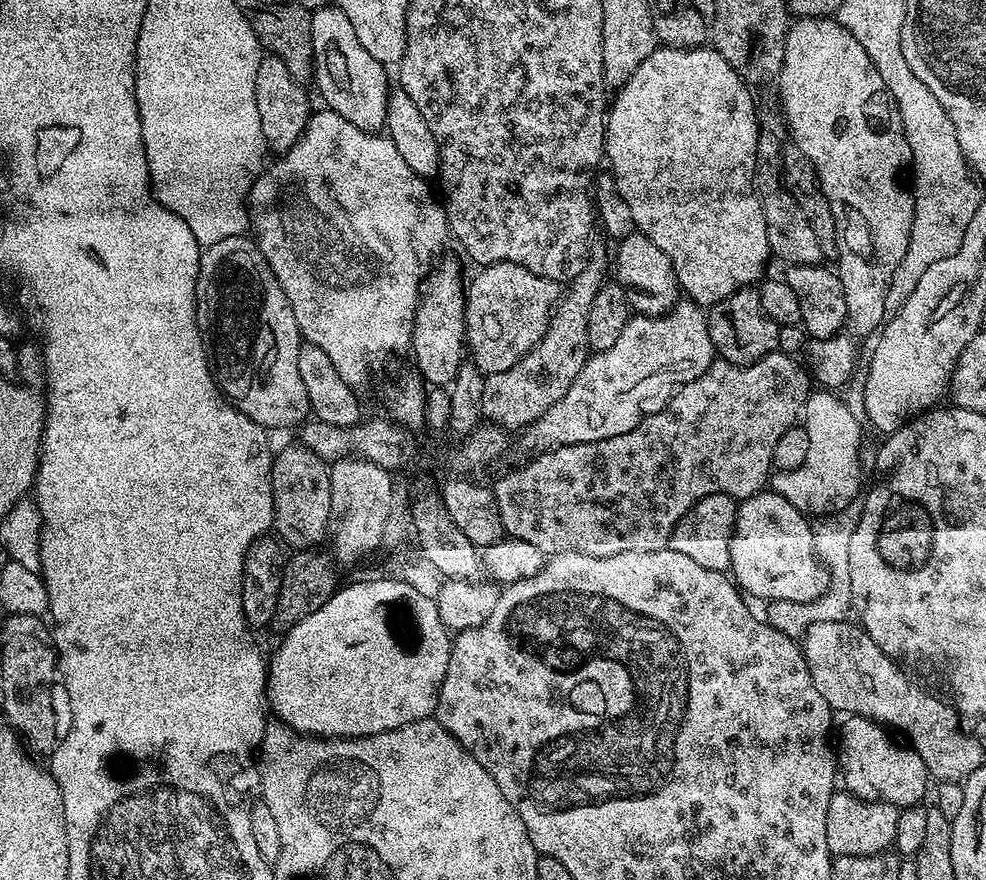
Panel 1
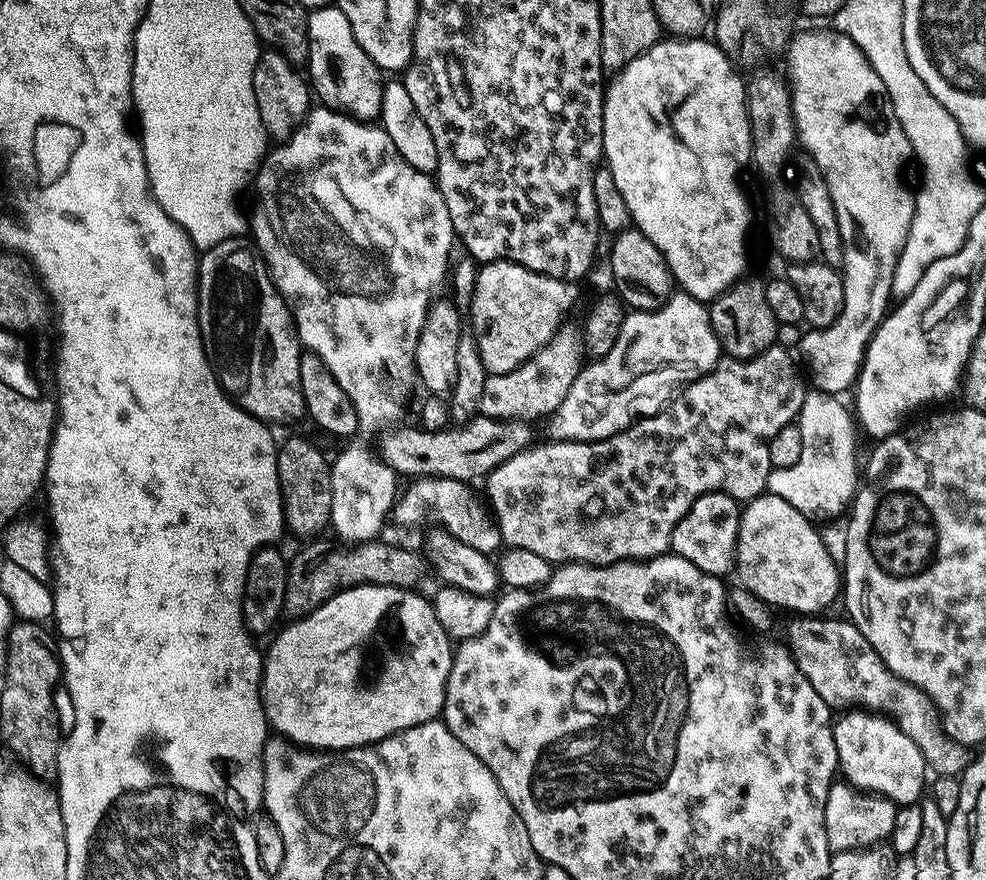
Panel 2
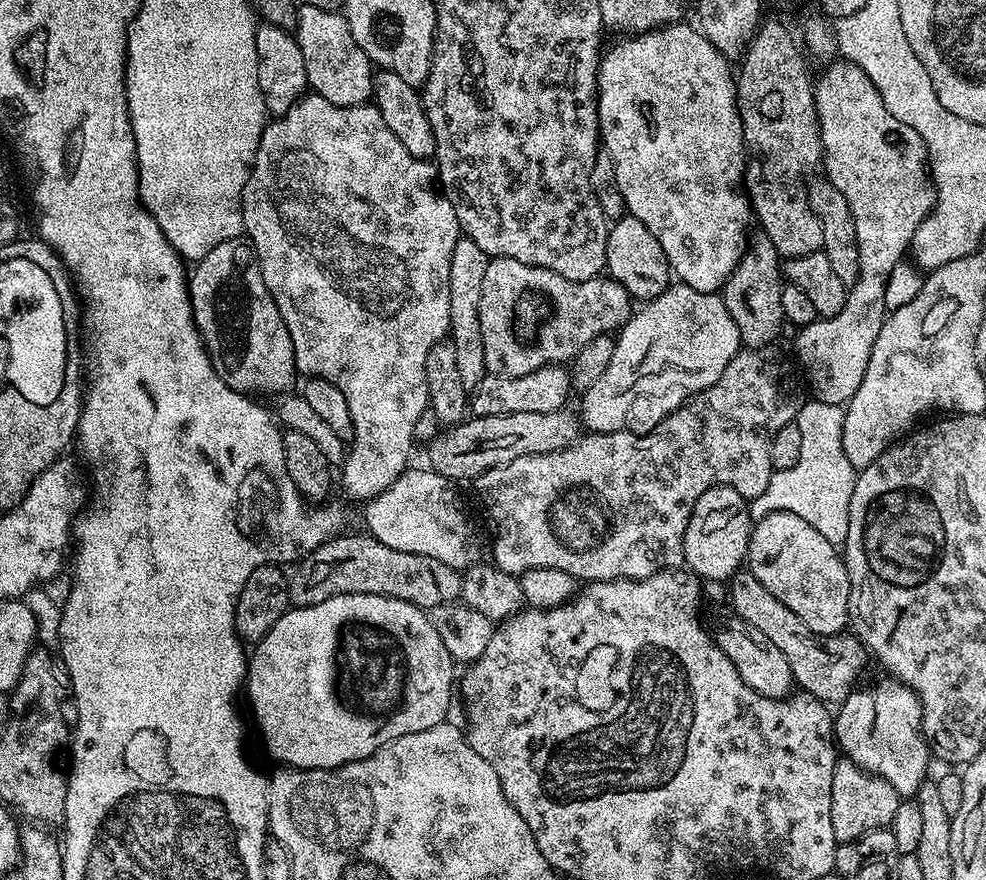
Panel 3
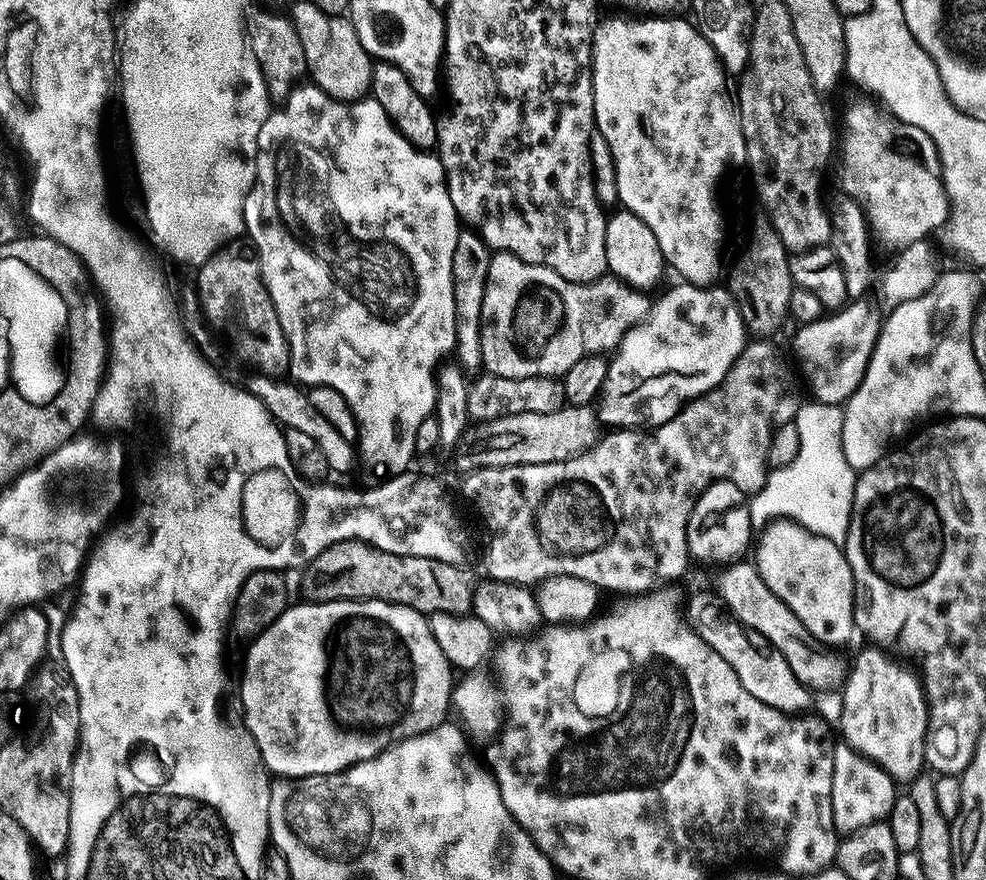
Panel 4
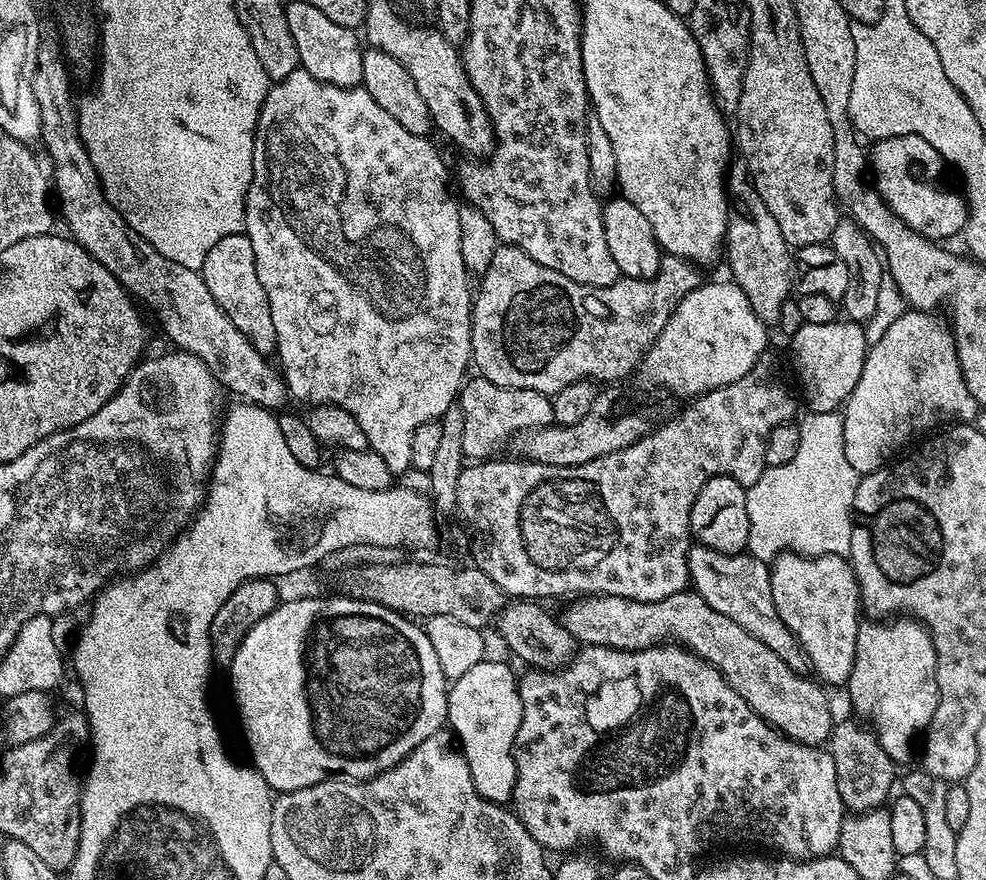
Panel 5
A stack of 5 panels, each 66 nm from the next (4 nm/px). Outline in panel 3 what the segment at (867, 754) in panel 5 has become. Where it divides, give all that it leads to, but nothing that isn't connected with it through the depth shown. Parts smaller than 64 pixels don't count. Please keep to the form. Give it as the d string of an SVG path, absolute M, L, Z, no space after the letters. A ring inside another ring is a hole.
M840 758L836 761L834 782L830 794L830 822L834 826L834 838L845 844L857 840L879 828L888 828L898 811L902 797L882 777L858 767L852 760Z

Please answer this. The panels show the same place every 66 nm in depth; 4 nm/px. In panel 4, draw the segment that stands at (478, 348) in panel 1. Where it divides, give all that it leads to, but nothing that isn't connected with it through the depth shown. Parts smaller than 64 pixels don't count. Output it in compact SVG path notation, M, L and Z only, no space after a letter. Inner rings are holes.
M493 251L490 262L490 274L486 278L486 298L482 298L482 318L480 319L480 338L482 342L482 368L489 376L501 376L507 380L522 380L538 377L562 378L570 368L580 360L599 357L600 352L611 353L620 347L620 340L637 324L643 324L653 310L653 301L648 301L649 293L639 288L632 288L629 284L615 278L596 280L593 284L579 284L562 278L562 274L554 274L546 266L534 266L530 262L522 262L509 252Z

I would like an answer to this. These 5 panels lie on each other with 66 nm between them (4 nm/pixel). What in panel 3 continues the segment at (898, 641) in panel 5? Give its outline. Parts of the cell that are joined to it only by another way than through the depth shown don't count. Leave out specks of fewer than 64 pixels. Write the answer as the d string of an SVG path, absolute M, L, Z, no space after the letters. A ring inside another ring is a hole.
M895 678L886 679L873 688L857 687L844 697L840 713L834 716L834 739L847 759L890 782L900 797L912 798L929 775L930 748L922 731L924 708L908 685Z

